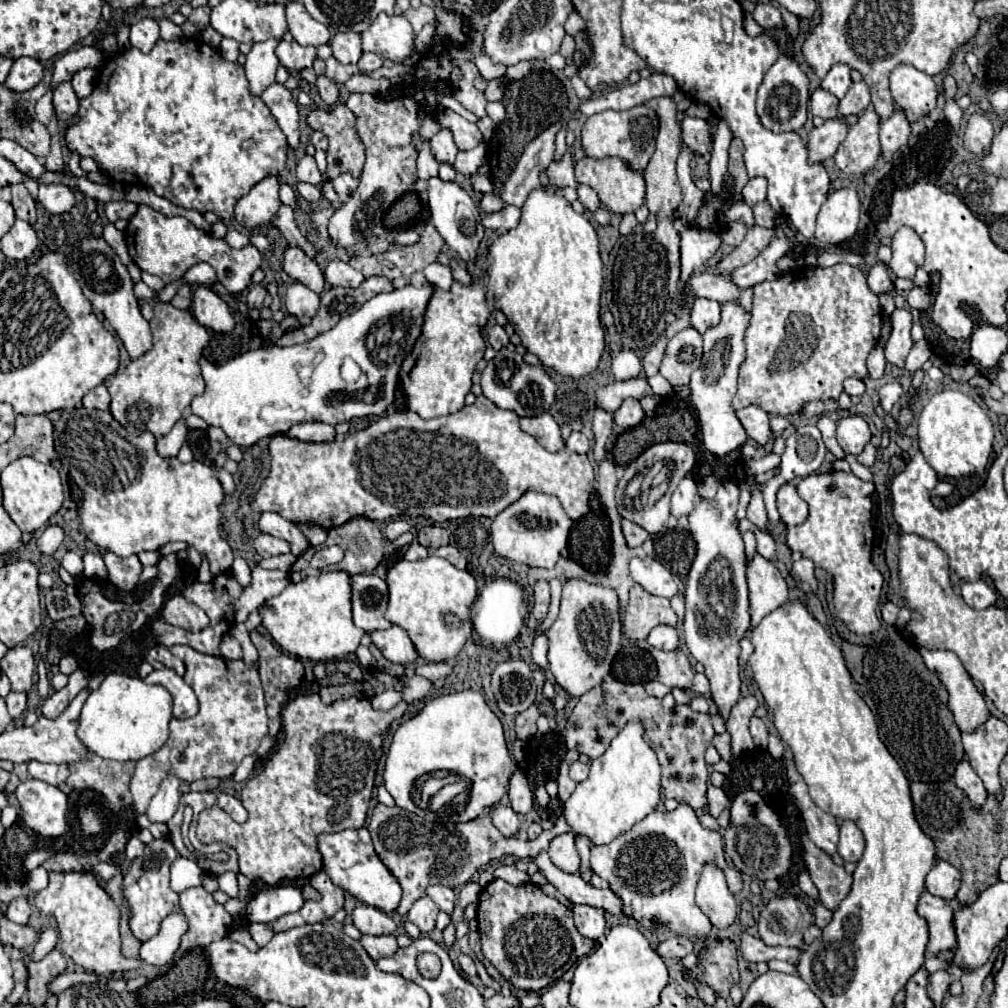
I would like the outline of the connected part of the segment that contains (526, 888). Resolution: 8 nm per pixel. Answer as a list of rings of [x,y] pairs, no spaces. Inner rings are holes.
[[[493,879],[481,891],[477,923],[485,959],[497,967],[503,979],[523,991],[545,989],[593,949],[593,941],[575,929],[571,909],[547,897],[533,883],[513,887],[501,879]],[[523,959],[527,971],[523,971]]]

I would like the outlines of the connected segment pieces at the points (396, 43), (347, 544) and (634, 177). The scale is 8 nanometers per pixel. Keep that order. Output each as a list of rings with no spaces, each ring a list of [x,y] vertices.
[[[377,15],[375,23],[367,27],[367,31],[361,33],[363,37],[363,51],[371,51],[379,55],[381,59],[391,59],[391,61],[403,61],[413,53],[413,27],[405,15]]]
[[[357,517],[341,527],[331,529],[325,543],[311,546],[299,559],[310,561],[319,549],[332,545],[339,545],[345,551],[345,557],[339,565],[332,565],[329,570],[347,571],[351,577],[359,573],[371,573],[383,559],[381,531],[365,517]]]
[[[583,157],[575,163],[575,177],[579,183],[589,185],[591,189],[597,191],[601,203],[611,211],[611,213],[629,213],[635,211],[637,207],[645,205],[645,179],[641,171],[635,171],[629,167],[629,163],[623,163],[619,157],[607,157],[607,159],[591,159]]]

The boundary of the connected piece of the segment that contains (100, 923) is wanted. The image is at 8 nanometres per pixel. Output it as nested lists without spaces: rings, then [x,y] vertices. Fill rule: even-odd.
[[[49,873],[49,885],[35,895],[35,905],[41,913],[49,915],[59,929],[59,943],[63,953],[69,955],[85,971],[111,975],[137,969],[139,959],[121,957],[119,939],[119,911],[109,899],[105,889],[91,873]]]

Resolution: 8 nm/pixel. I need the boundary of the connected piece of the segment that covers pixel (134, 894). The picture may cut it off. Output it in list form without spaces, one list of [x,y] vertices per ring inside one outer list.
[[[155,839],[151,845],[145,847],[145,855],[131,863],[123,879],[121,889],[129,905],[129,929],[139,941],[147,941],[149,937],[153,937],[167,913],[179,911],[179,895],[169,887],[169,863],[177,857],[179,853],[169,839]]]

